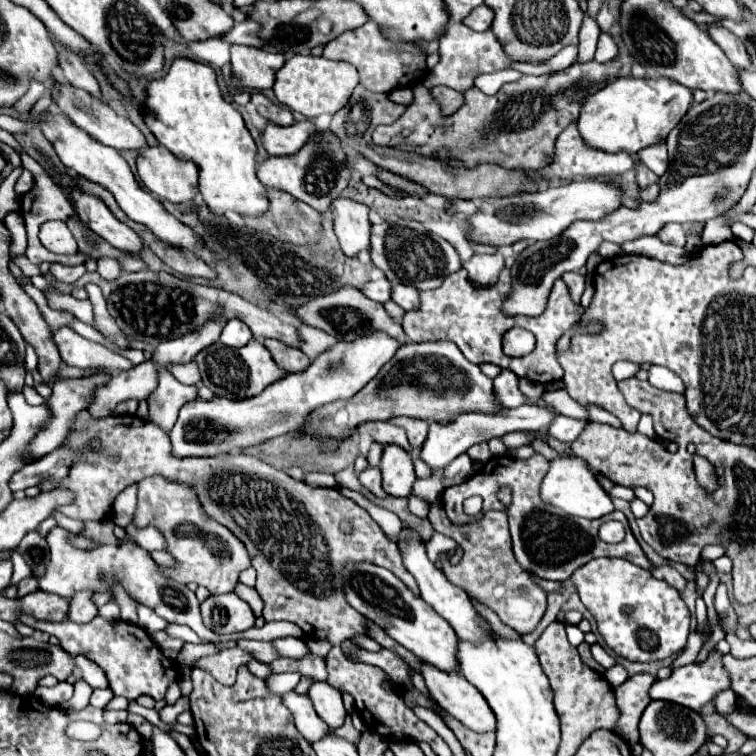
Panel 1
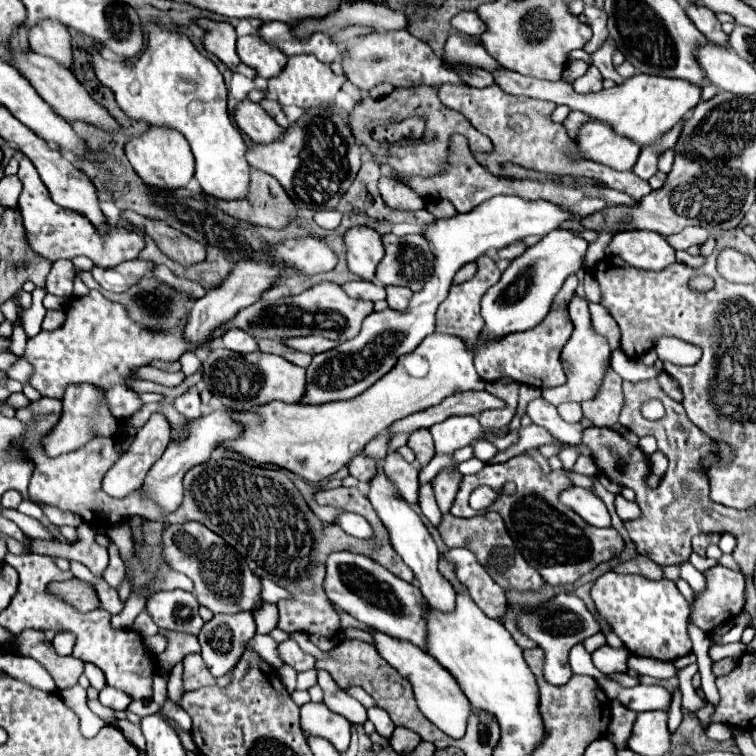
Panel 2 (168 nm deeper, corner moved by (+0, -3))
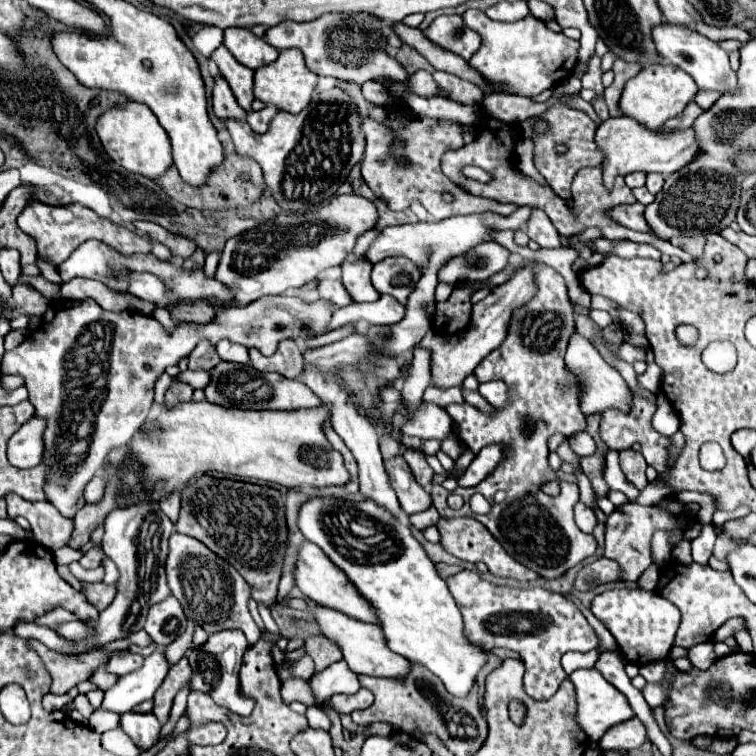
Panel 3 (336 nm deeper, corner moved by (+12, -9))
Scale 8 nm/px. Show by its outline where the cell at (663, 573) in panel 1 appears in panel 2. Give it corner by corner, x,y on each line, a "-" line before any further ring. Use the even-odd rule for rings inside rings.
638,555
638,557
630,559
630,561
624,561
624,563
616,565
616,567
612,567
612,571
628,573
628,575
642,575
646,579
662,579
660,567
654,561
650,561
646,555

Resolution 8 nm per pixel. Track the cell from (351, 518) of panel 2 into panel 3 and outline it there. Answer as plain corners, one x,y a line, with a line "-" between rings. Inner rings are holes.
314,497
300,507
298,527
308,541
322,547
346,571
360,595
374,605
394,653
432,671
454,697
470,693
476,675
488,663
488,651
466,639
460,609
446,581
436,573
434,563
412,537
408,525
380,511
376,503

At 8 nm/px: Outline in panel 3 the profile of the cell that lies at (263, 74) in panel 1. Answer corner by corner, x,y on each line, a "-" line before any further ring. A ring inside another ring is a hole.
232,27
224,31
224,45
238,63
246,65
252,71
276,61
278,57
278,49
256,37
250,29
242,27

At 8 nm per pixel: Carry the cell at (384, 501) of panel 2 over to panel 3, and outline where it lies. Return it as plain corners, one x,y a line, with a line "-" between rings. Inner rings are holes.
310,363
304,365
304,371
300,375
300,381
306,383
324,403
332,403
332,429
342,437
342,441
346,443
346,447
352,451
352,455
356,457
358,461
358,483
360,483
360,495
364,499
370,499
374,503
378,503
380,507
384,507
392,517
398,519
398,515
402,515
402,509
400,509
400,503
396,499
396,493
392,491
390,487
390,479
388,479
388,473
384,471
384,461
382,461
382,455
378,451
378,439
380,439
380,433
378,429
366,419
362,417
350,403
348,403
348,393
340,391
340,387
336,387
336,383
332,381
324,381
322,377
322,371

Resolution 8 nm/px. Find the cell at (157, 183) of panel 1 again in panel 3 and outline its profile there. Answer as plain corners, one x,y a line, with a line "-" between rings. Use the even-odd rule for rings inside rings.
128,101
124,107
112,107
112,111
106,111
100,117
96,129
110,159
120,167
124,167
126,171
138,173
148,179
158,179
164,175
164,171
170,169
172,165
170,139
166,131
160,127
156,115
142,103

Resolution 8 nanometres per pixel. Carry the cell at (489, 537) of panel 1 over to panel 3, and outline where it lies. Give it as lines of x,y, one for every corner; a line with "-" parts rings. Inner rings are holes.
458,517
458,519
440,519
438,521
438,531
440,531
440,539
442,539
442,547
452,553
454,557
462,559
462,561
482,561
486,563
488,571
496,577
512,577
516,581
522,581
522,583
528,583
528,581
534,581
538,575
534,571
528,571
526,567
522,567
520,563
516,563
510,555
506,555
504,547
492,537
492,533
476,519
470,519
470,517

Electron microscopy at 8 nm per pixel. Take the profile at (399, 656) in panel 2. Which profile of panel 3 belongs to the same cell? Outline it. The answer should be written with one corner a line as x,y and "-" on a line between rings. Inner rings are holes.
316,607
314,619
320,625
322,633
328,639
332,639
334,643
338,643
338,647
344,653
344,661
348,663
348,667
354,673
364,673
364,675
372,675
372,677
386,677
386,679
406,679
410,675
408,659
404,659
402,655
396,655
388,647
386,637
384,637
384,633
378,625
360,623
360,621
356,621
352,617
346,617
340,611
332,611
328,607

